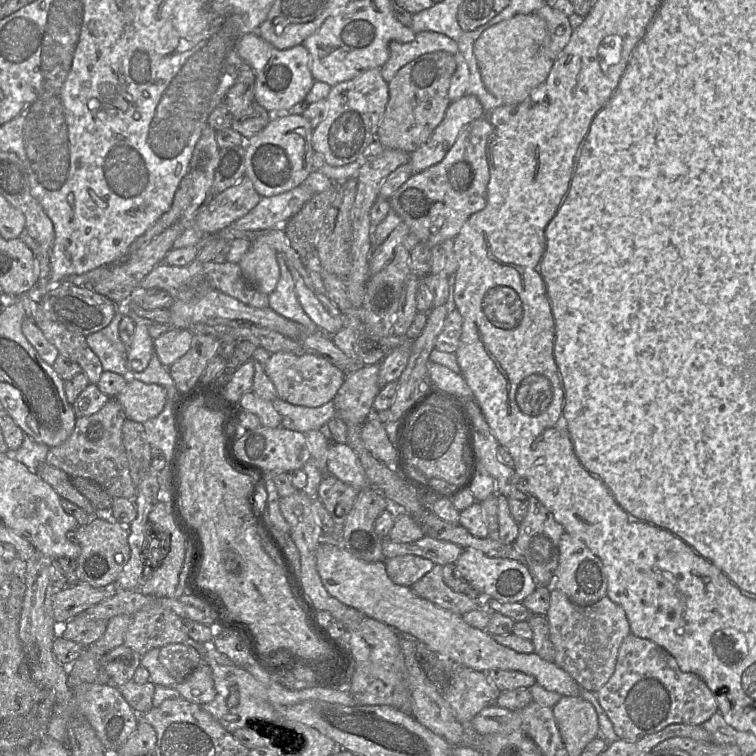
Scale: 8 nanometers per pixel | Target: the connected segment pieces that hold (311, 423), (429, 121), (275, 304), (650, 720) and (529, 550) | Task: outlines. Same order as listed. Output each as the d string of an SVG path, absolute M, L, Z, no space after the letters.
M280 398L272 403L282 417L281 427L304 434L310 430L319 430L336 417L333 401L319 407L293 405Z
M436 51L421 55L397 72L389 83L389 101L377 131L385 148L411 154L427 142L451 104L448 90L455 70L454 55Z
M277 253L280 278L273 292L268 294L269 307L281 316L300 323L312 332L322 331L305 313L296 293L295 283L282 254Z
M632 633L622 641L615 670L596 696L618 738L629 742L657 733L671 724L702 725L718 711L714 695L701 678L681 670L675 658L655 642Z
M529 495L529 506L526 516L519 523L519 533L513 543L516 550L524 557L525 565L537 582L538 586L547 586L550 591L552 577L559 563L559 542L565 532L563 526L558 523L552 512L535 496Z

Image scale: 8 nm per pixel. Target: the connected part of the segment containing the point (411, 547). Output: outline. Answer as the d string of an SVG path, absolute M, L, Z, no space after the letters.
M429 536L409 542L397 543L389 538L383 538L384 560L399 555L413 554L431 560L435 564L444 566L448 563L455 563L463 549L457 544L437 540Z

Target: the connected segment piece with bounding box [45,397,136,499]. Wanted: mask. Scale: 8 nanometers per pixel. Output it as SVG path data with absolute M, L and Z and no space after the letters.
M110 397L106 404L96 413L76 419L75 427L66 441L61 445L50 448L45 462L66 472L70 477L89 479L112 497L134 499L134 485L122 441L122 424L125 412L116 399Z

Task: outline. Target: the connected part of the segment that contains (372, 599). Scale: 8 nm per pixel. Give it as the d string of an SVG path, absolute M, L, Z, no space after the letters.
M324 540L316 550L316 568L326 591L339 602L392 627L409 633L428 649L456 664L476 671L491 669L520 671L532 675L536 683L562 696L580 696L580 685L554 662L543 660L535 652L519 653L497 643L488 631L468 625L462 615L441 608L413 593L410 587L397 585L386 572L385 561L365 562L348 552L340 543Z

